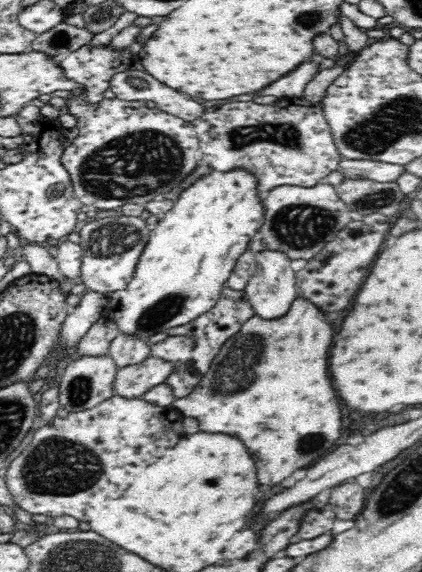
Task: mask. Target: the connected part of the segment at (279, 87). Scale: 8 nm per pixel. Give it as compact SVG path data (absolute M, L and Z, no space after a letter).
M316 53L316 56L312 56L308 62L302 62L296 70L292 70L286 76L278 78L270 86L266 86L264 90L252 92L252 96L302 97L302 90L306 88L306 84L319 72L322 59L323 56Z

